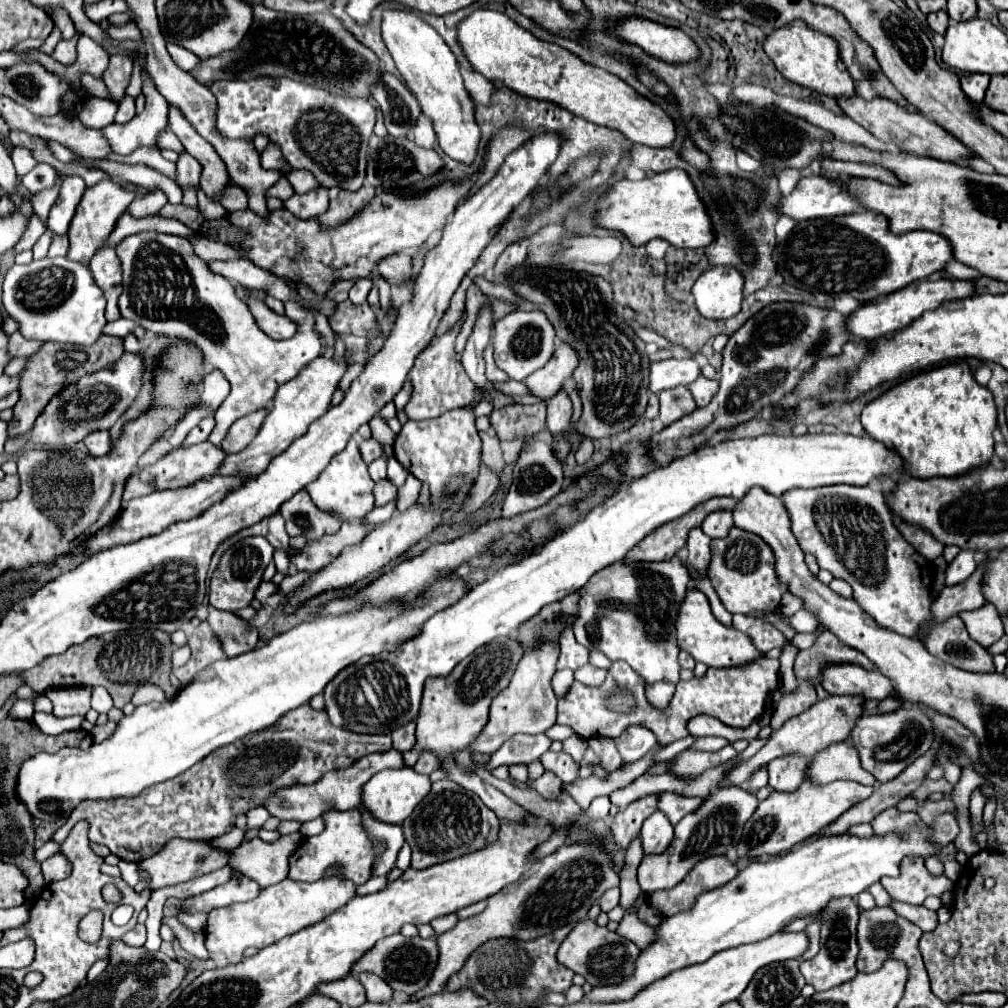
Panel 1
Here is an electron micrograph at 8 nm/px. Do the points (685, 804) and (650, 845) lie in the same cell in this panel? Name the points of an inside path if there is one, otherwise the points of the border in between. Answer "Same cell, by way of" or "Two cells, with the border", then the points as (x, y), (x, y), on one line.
Two cells, with the border (658, 809), (667, 815), (669, 822), (674, 827)

